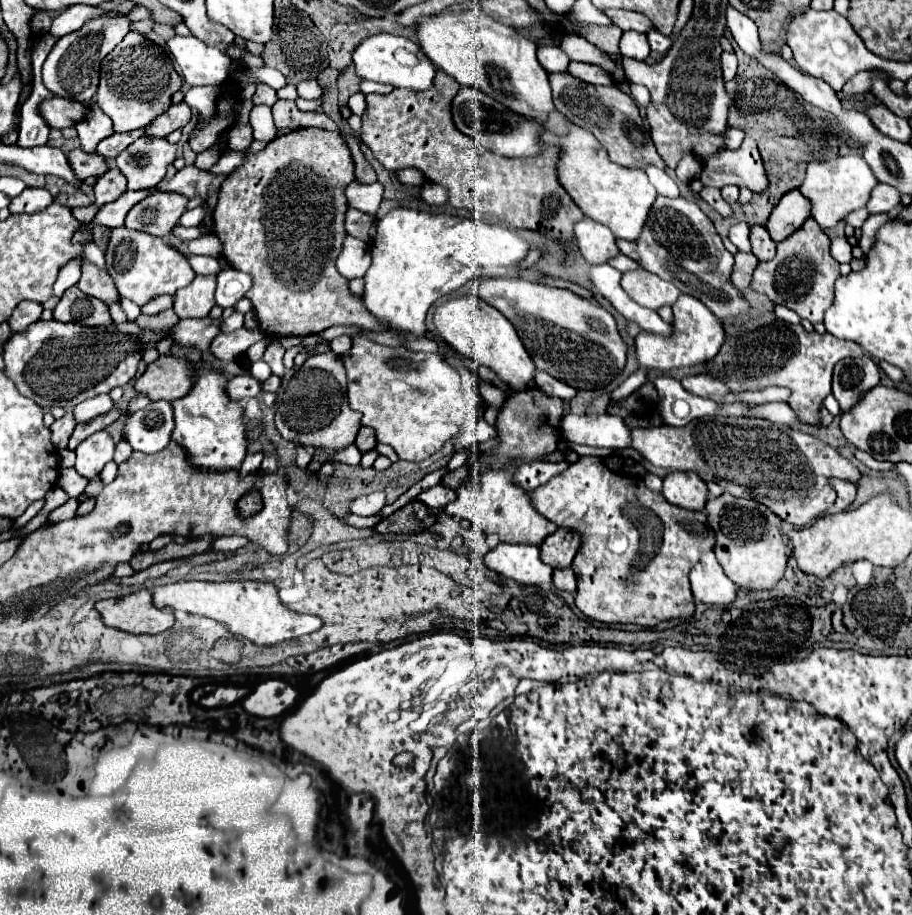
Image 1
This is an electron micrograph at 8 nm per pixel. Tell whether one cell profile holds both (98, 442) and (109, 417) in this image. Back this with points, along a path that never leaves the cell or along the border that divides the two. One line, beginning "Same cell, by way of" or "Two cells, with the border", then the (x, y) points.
Two cells, with the border (75, 451), (79, 443), (82, 443), (87, 437), (97, 433), (97, 431), (105, 430)

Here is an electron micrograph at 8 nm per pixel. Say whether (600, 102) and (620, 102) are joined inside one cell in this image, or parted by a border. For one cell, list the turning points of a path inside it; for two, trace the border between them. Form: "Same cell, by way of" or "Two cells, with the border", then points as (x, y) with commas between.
Same cell, by way of (610, 101)

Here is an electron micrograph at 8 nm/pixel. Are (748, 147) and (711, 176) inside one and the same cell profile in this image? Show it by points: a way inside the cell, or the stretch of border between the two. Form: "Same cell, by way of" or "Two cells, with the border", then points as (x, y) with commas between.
Same cell, by way of (716, 164)

